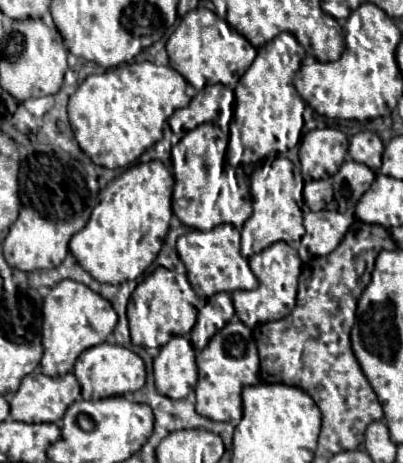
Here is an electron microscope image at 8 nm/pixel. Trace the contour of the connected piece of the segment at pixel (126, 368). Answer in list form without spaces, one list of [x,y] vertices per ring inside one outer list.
[[[100,343],[96,347],[86,349],[76,361],[74,375],[76,375],[76,379],[82,387],[84,399],[104,399],[104,397],[110,397],[110,395],[134,393],[146,381],[144,361],[134,351],[130,351],[122,345],[110,345],[110,343]]]

